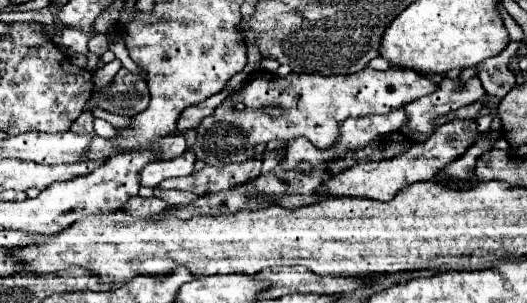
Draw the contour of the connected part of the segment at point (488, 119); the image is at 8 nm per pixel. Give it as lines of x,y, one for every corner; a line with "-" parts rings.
492,104
490,106
490,114
486,114
486,116
480,116
478,120
476,120
476,128
480,130
480,132
486,132
490,126
492,126
492,120
496,118
496,110
498,110
498,104

